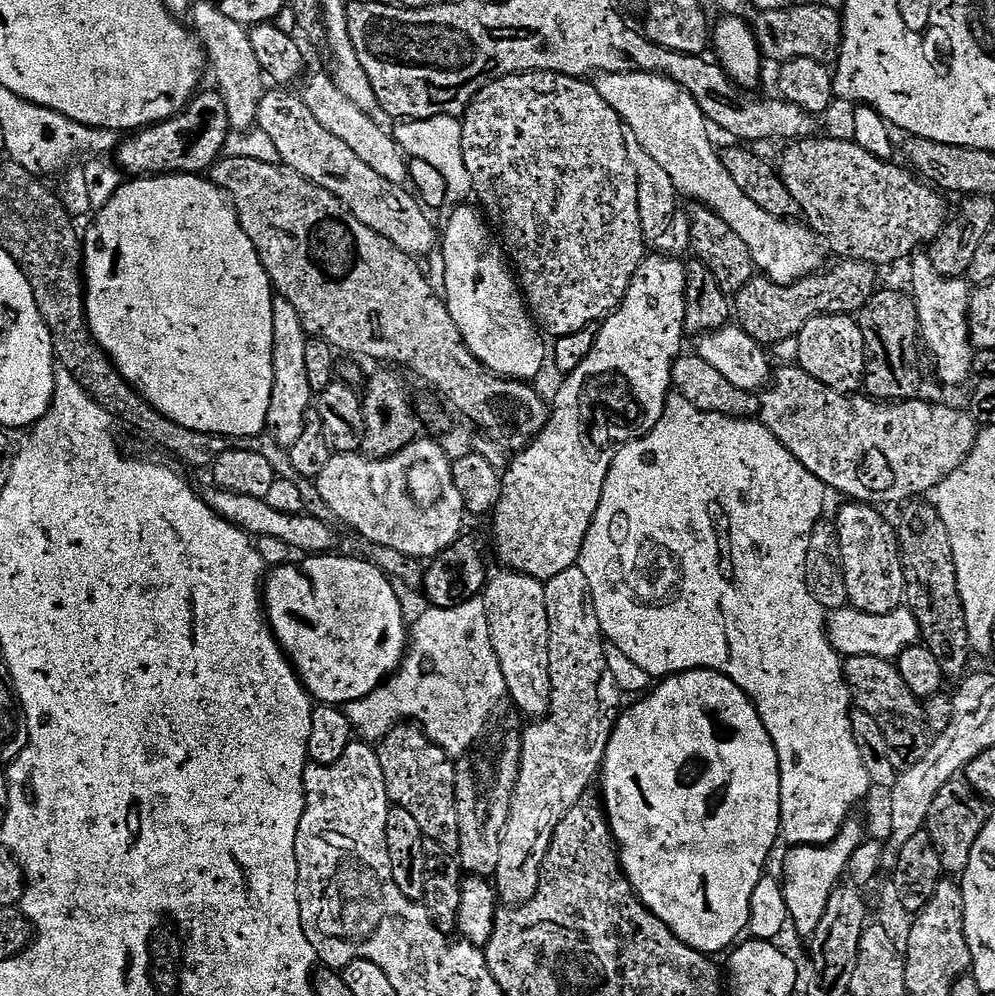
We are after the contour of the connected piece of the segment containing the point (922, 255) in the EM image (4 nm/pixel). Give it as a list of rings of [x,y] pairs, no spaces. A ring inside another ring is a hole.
[[[920,250],[911,257],[912,288],[910,295],[916,301],[920,331],[926,341],[926,348],[936,355],[936,360],[944,369],[940,380],[946,387],[952,388],[960,372],[971,369],[974,364],[974,344],[970,339],[970,321],[968,305],[972,299],[973,289],[967,279],[955,276],[943,276],[934,270],[927,251]]]

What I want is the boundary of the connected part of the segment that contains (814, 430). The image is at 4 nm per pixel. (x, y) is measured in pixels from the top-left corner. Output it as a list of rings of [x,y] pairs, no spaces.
[[[799,366],[777,367],[758,399],[759,423],[765,424],[770,434],[774,434],[774,438],[778,438],[778,442],[782,442],[782,446],[786,446],[786,450],[790,450],[790,454],[810,470],[810,474],[822,481],[825,489],[832,491],[833,488],[849,501],[873,506],[899,505],[921,494],[931,493],[937,484],[962,466],[978,435],[978,421],[967,411],[959,412],[944,404],[927,404],[921,398],[881,402],[864,394],[845,394],[818,382]]]

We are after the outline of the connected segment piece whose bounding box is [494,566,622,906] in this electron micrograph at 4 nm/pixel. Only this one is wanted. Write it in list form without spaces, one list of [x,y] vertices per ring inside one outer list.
[[[579,566],[554,574],[544,584],[546,594],[546,614],[550,622],[550,682],[552,683],[552,705],[548,715],[537,719],[522,732],[522,754],[520,773],[510,806],[510,818],[506,830],[502,830],[502,846],[498,857],[498,870],[494,877],[494,887],[499,899],[505,905],[515,906],[532,897],[540,881],[540,871],[550,850],[554,830],[558,822],[589,791],[597,779],[604,762],[604,751],[612,729],[616,727],[618,709],[621,707],[622,693],[606,666],[606,641],[600,629],[598,614],[594,610],[594,598],[590,594],[590,582],[582,574]]]

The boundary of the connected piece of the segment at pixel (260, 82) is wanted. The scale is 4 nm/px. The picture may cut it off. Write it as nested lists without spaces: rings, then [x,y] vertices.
[[[213,1],[195,3],[191,16],[193,29],[204,47],[211,71],[212,68],[214,70],[217,89],[226,102],[229,127],[234,130],[251,129],[256,124],[258,106],[266,91],[266,76],[250,43],[247,27],[228,18]]]

